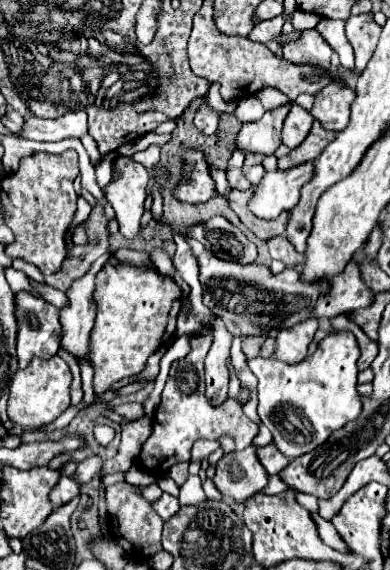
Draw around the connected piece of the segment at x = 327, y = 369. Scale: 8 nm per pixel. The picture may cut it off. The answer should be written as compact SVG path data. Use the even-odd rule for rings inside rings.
M338 331L322 339L316 353L298 365L262 357L248 359L250 371L258 377L258 415L272 431L276 447L288 459L314 451L332 431L360 415L360 395L356 391L358 357L360 349L356 337L348 331Z

